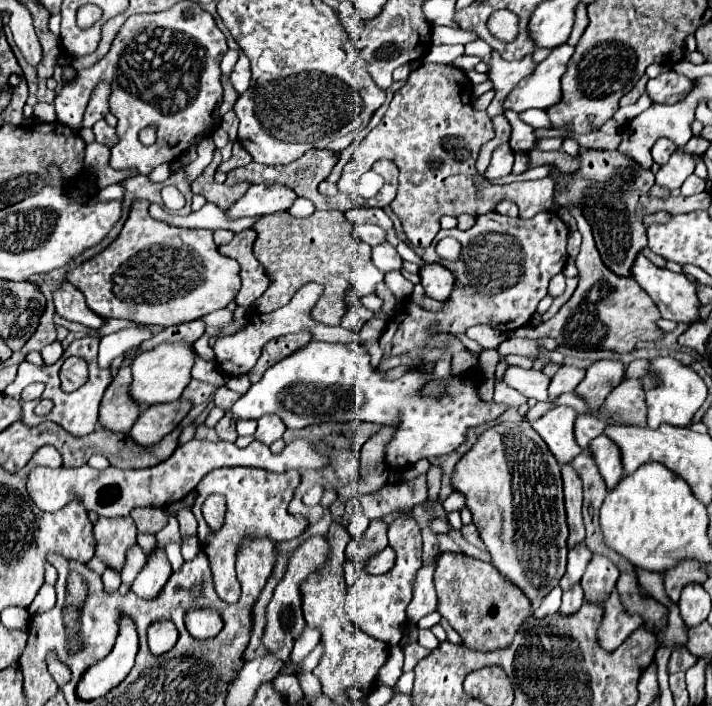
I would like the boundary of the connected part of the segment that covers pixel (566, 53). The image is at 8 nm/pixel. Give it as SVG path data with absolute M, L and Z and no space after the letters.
M558 45L550 51L550 55L536 65L534 73L524 77L506 97L504 111L512 109L522 113L526 109L548 109L556 105L560 95L560 77L566 71L566 63L572 57L574 49L570 45Z

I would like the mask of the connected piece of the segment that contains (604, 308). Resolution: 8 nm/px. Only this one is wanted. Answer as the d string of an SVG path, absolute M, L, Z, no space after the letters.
M568 207L572 217L578 223L578 231L582 233L582 247L576 257L576 265L580 271L580 283L574 291L574 295L562 305L562 309L548 319L546 323L540 323L536 327L522 327L516 331L520 337L540 339L540 337L554 337L560 345L580 351L592 351L592 349L612 349L618 353L630 353L636 343L638 335L640 341L654 341L662 337L662 331L656 327L656 321L660 319L660 311L656 303L638 287L638 283L630 277L620 279L620 275L614 275L612 271L606 271L596 245L592 237L592 229L582 215L578 207Z

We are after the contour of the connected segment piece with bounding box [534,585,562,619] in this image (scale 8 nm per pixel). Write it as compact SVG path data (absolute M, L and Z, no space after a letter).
M556 585L556 587L542 599L542 605L540 605L540 609L538 609L534 615L538 615L538 619L540 619L542 615L558 613L558 609L560 609L560 599L562 599L562 589L560 589L560 585Z

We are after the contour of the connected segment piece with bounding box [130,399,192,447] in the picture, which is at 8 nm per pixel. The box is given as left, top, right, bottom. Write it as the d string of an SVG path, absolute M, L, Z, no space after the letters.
M176 399L162 405L150 405L140 413L130 435L138 445L144 445L144 447L154 445L164 435L174 431L180 425L180 421L188 415L190 409L192 409L192 403L184 399Z

